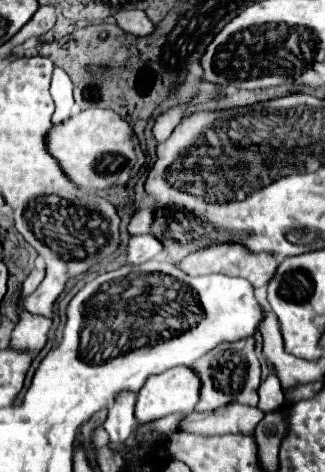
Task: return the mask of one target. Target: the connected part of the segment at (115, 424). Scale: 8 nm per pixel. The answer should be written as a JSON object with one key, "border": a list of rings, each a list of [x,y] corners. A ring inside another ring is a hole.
{"border":[[[119,392],[113,408],[107,414],[107,420],[103,426],[109,432],[109,446],[113,450],[121,450],[123,442],[137,426],[135,404],[137,404],[137,396],[133,392]]]}

